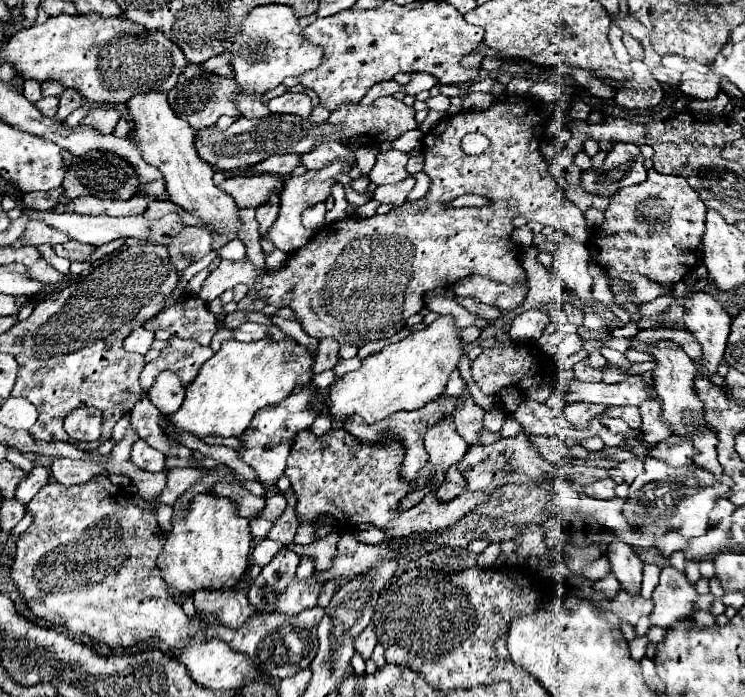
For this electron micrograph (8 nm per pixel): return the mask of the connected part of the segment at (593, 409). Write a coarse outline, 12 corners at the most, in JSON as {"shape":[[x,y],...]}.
{"shape":[[588,402],[568,404],[564,410],[566,422],[574,428],[584,428],[604,406]]}

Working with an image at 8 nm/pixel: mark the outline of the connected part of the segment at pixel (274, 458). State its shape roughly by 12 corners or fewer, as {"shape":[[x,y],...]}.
{"shape":[[316,388],[262,408],[242,434],[260,482],[284,474],[294,436],[316,420]]}

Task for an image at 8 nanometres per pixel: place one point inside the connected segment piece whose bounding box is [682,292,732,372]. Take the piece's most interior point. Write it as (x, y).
(706, 318)

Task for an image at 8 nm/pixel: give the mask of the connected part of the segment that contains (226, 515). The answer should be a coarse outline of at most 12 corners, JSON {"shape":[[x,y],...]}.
{"shape":[[200,494],[156,564],[172,590],[234,586],[252,550],[232,500]]}

